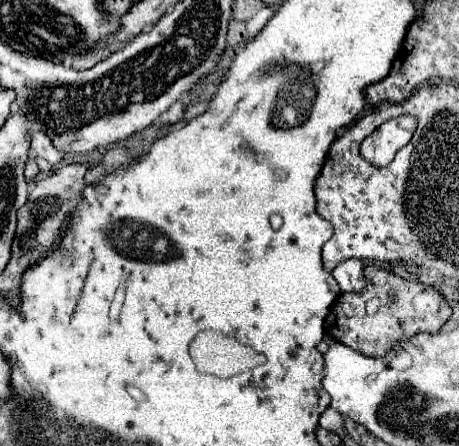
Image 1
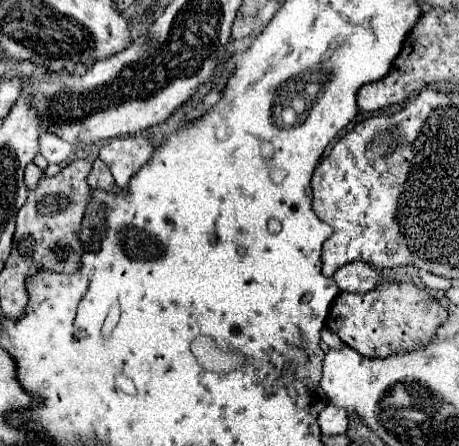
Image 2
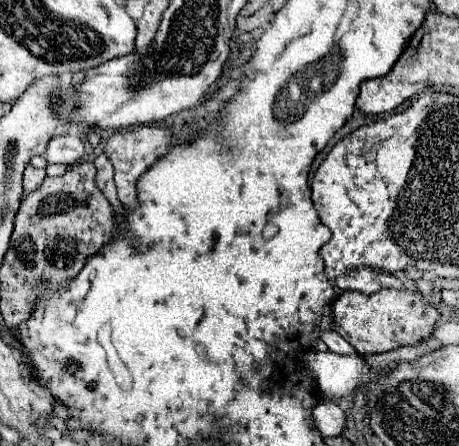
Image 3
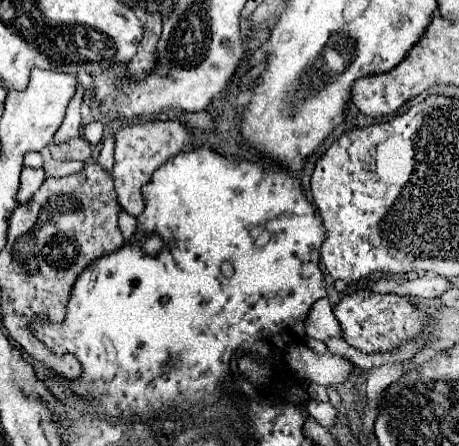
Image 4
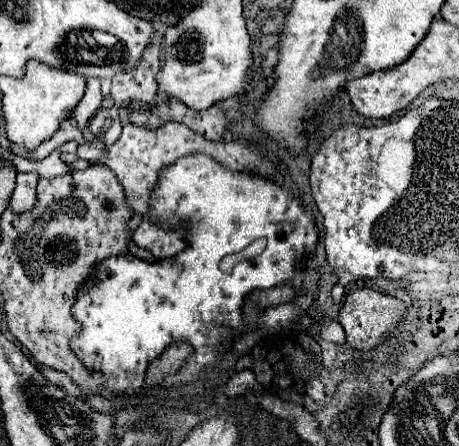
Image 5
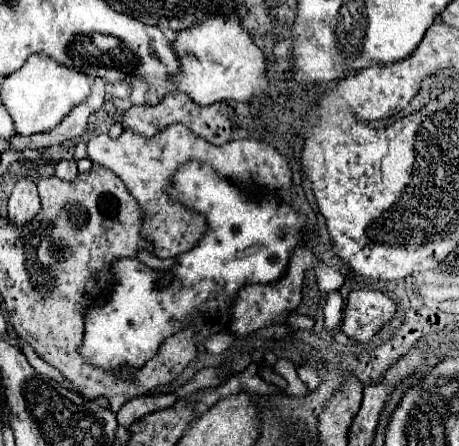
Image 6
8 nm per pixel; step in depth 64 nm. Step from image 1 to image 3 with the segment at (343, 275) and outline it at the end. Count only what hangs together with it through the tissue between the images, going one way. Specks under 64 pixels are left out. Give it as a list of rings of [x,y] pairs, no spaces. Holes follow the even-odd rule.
[[[359,267],[346,272],[344,276],[338,276],[335,279],[335,284],[341,290],[348,289],[348,286],[355,286],[355,291],[360,291],[366,294],[373,294],[380,291],[382,288],[403,289],[402,282],[391,274],[378,273],[371,268]]]

